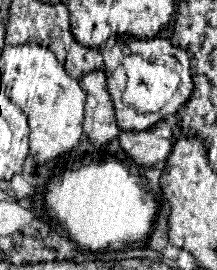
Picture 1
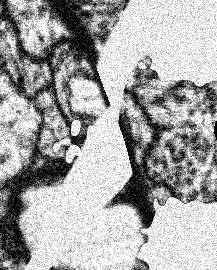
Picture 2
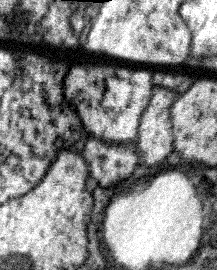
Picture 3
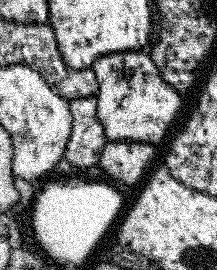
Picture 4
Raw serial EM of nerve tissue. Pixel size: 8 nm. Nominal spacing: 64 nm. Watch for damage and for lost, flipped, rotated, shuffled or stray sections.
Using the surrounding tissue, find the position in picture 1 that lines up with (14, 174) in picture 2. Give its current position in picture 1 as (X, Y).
(59, 149)

